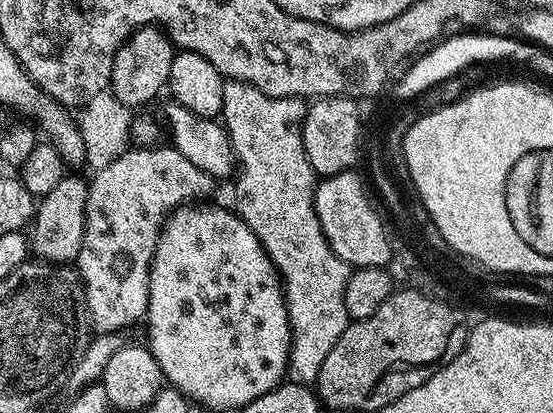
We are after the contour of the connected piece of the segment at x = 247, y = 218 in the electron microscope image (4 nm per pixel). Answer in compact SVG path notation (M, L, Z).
M226 80L219 120L225 125L225 132L233 144L233 154L239 165L235 172L235 181L237 180L235 211L255 234L255 238L259 238L263 250L277 268L277 275L281 277L281 286L285 291L285 306L291 330L288 383L313 386L317 383L319 366L323 366L323 358L331 354L331 346L339 342L343 330L351 322L343 302L351 266L333 253L315 214L313 192L317 189L318 177L311 162L307 162L299 127L305 118L306 107L304 99L274 100L273 97L263 94L263 90L247 82Z

